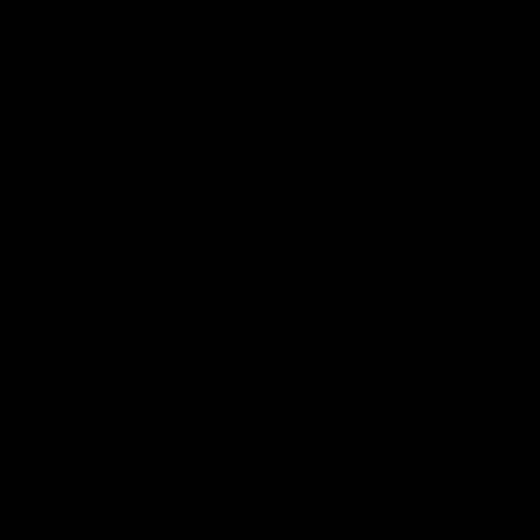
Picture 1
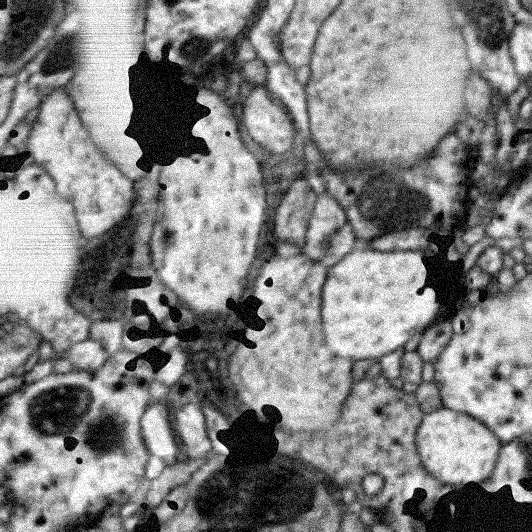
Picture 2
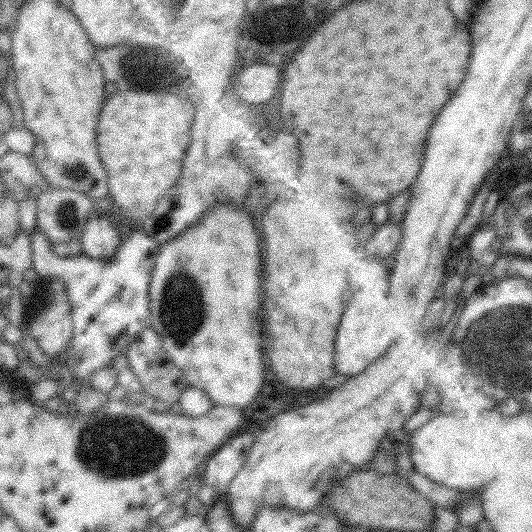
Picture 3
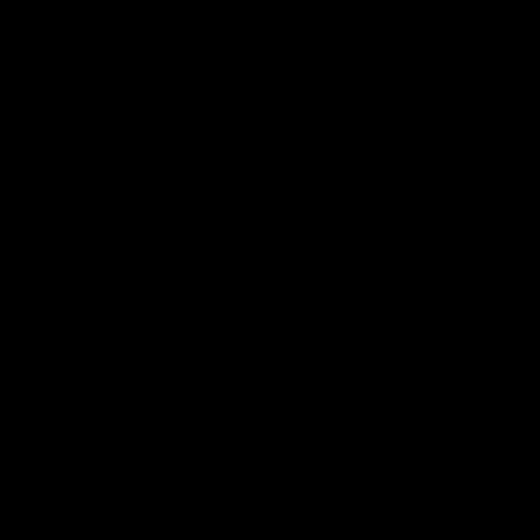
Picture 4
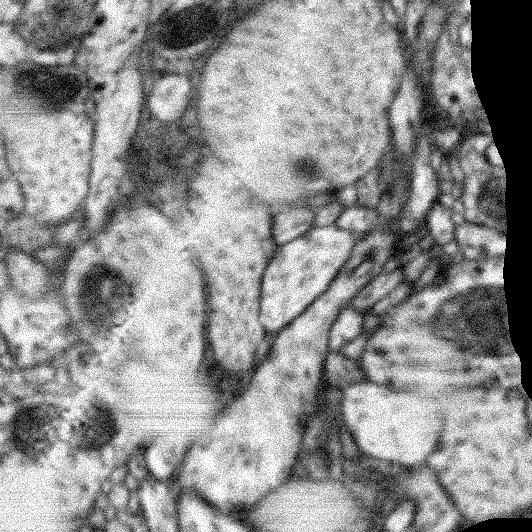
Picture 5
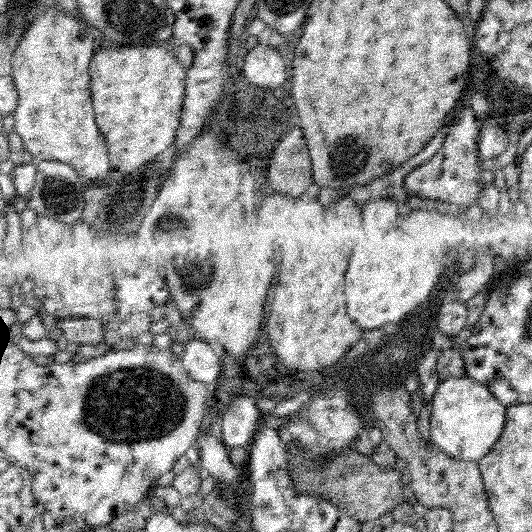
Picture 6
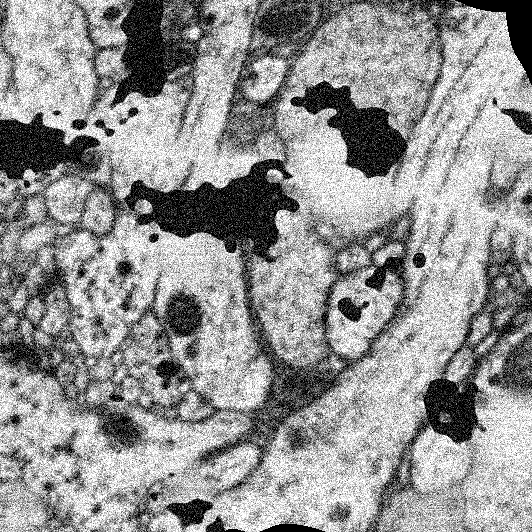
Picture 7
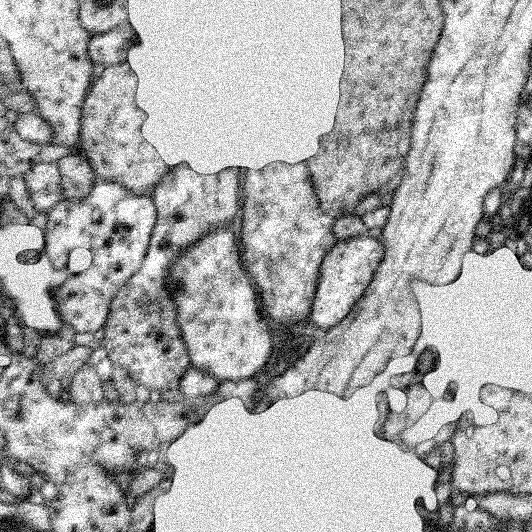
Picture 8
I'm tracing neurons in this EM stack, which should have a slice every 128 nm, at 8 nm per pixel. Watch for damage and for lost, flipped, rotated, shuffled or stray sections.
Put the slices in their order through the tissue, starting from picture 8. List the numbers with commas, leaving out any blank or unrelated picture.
8, 7, 3, 5, 6, 2

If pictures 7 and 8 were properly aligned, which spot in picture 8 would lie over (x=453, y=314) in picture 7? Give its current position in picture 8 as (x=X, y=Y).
(x=430, y=276)

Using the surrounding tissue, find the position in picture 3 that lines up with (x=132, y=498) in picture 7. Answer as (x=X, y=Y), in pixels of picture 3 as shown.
(x=133, y=515)

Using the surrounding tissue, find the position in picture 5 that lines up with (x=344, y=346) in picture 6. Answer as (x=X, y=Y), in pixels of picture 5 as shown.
(x=257, y=355)

